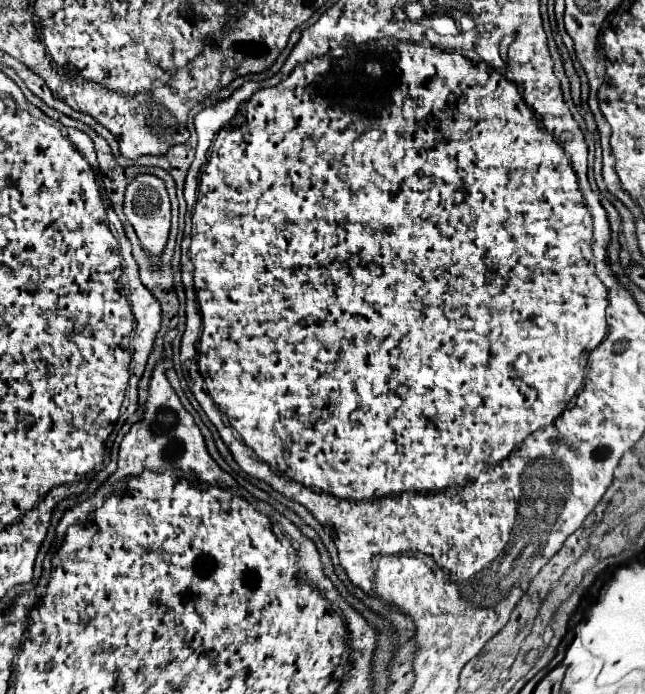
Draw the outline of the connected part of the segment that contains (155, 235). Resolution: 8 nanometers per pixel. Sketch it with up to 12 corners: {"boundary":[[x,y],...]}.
{"boundary":[[139,174],[125,216],[157,268],[171,228],[163,180]]}

